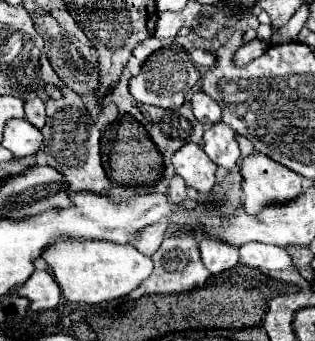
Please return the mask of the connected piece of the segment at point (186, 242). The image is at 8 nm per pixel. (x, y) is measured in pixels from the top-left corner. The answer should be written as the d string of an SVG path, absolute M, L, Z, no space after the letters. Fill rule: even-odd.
M188 231L172 235L172 237L166 237L162 241L160 249L152 255L152 261L154 261L152 275L138 289L134 289L130 295L126 295L126 301L136 301L136 299L140 299L144 295L152 295L152 293L182 293L182 291L190 291L194 287L202 287L206 283L206 279L210 277L210 273L202 265L198 243Z

